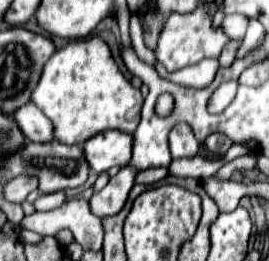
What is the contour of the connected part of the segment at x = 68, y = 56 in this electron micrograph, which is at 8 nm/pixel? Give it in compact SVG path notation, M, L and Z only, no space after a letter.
M93 36L87 40L71 40L51 56L31 94L31 102L53 122L55 140L71 146L83 144L103 130L133 134L141 120L143 96L119 72L109 46Z

